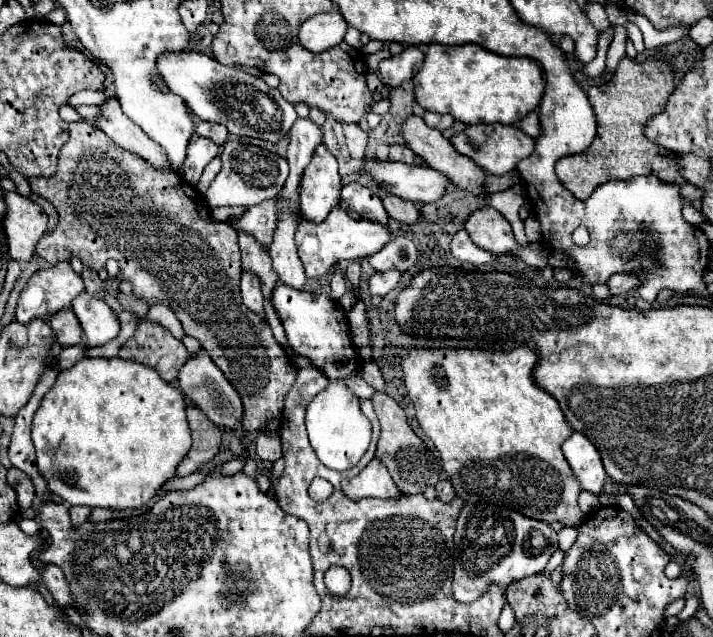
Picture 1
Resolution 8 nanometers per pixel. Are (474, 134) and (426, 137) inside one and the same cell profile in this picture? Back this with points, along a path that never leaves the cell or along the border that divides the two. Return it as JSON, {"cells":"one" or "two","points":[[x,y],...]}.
{"cells":"two","points":[[450,139],[451,143],[453,144],[453,147],[455,147],[456,149],[456,152],[461,153],[461,155],[470,157],[482,170]]}

